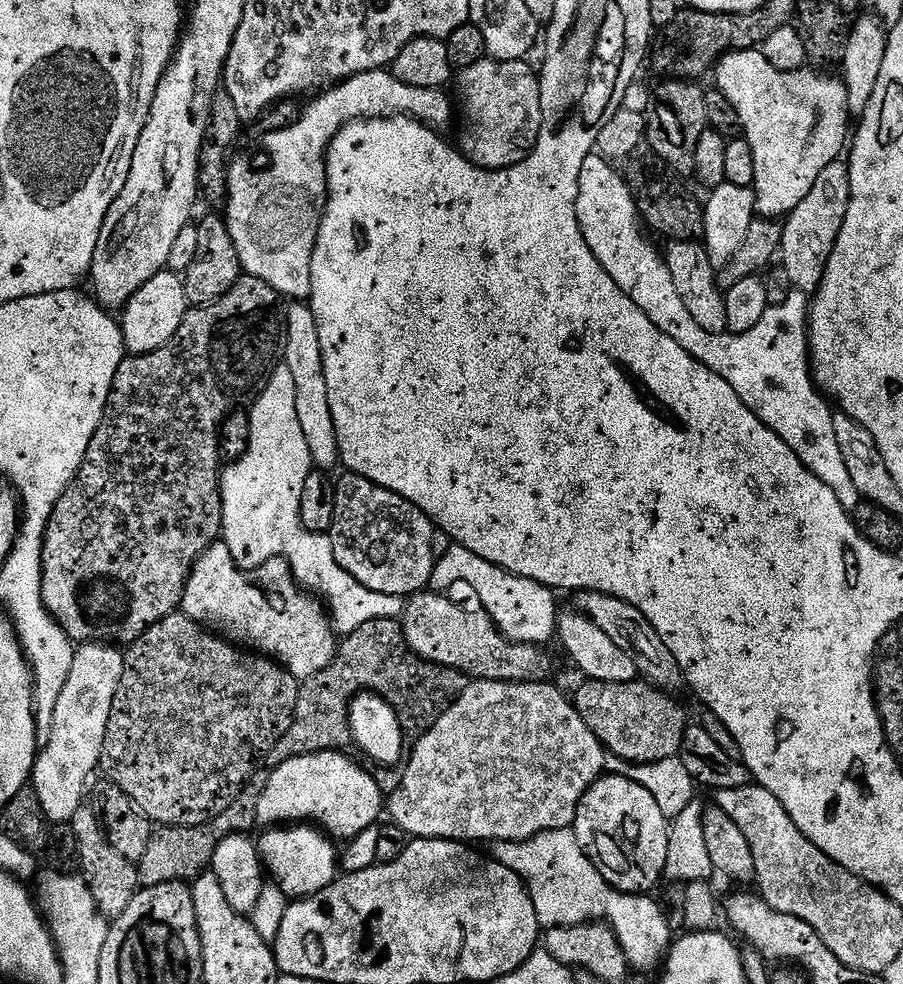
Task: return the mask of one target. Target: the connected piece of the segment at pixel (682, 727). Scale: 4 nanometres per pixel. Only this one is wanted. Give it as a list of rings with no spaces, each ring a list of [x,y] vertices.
[[[637,678],[630,682],[618,682],[617,684],[607,684],[601,680],[585,679],[584,685],[577,690],[574,695],[574,703],[582,722],[590,726],[592,733],[600,739],[601,744],[609,753],[612,752],[620,760],[625,760],[628,766],[634,764],[653,764],[662,762],[662,758],[679,756],[682,738],[690,726],[688,712],[676,701],[675,695],[663,692],[656,685],[645,682]]]

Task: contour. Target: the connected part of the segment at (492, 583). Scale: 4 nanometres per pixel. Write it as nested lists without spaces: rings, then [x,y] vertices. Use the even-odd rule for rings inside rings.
[[[433,531],[432,545],[438,559],[432,571],[431,591],[448,594],[455,584],[469,584],[480,599],[479,607],[499,626],[500,633],[519,644],[544,646],[548,639],[556,636],[558,607],[557,593],[553,589],[530,578],[515,576],[513,572],[486,562],[486,558],[478,558],[478,554],[470,554],[470,550],[454,546],[450,534],[445,532]]]

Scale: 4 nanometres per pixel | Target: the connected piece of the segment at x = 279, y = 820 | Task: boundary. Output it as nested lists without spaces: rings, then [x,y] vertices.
[[[340,750],[306,753],[302,756],[292,757],[282,766],[271,769],[268,773],[266,790],[258,798],[257,825],[284,826],[289,822],[311,822],[319,826],[333,841],[347,842],[353,840],[362,830],[373,827],[377,823],[380,812],[385,811],[386,796],[380,792],[378,782],[373,773],[364,769],[362,765],[355,764]]]

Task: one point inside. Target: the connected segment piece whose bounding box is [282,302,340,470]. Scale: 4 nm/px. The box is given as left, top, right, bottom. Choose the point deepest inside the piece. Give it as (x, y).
(302, 352)

